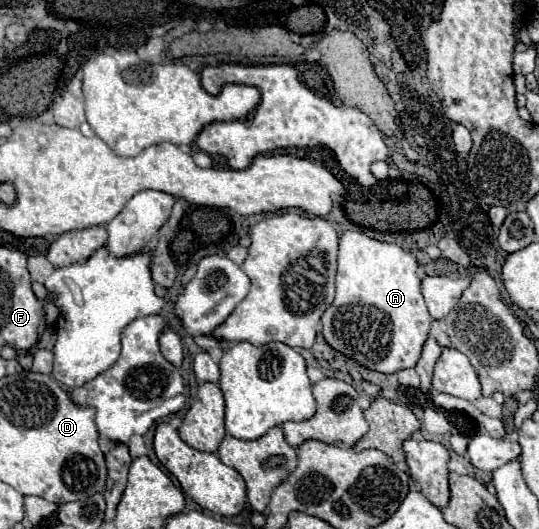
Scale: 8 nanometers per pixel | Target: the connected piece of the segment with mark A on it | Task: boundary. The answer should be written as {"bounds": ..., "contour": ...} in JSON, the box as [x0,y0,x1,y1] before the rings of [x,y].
{"bounds":[322,230,430,374],"contour":[[[364,230],[345,231],[340,236],[336,298],[322,314],[326,342],[370,370],[392,374],[416,366],[430,324],[414,254],[396,244],[374,240]]]}

